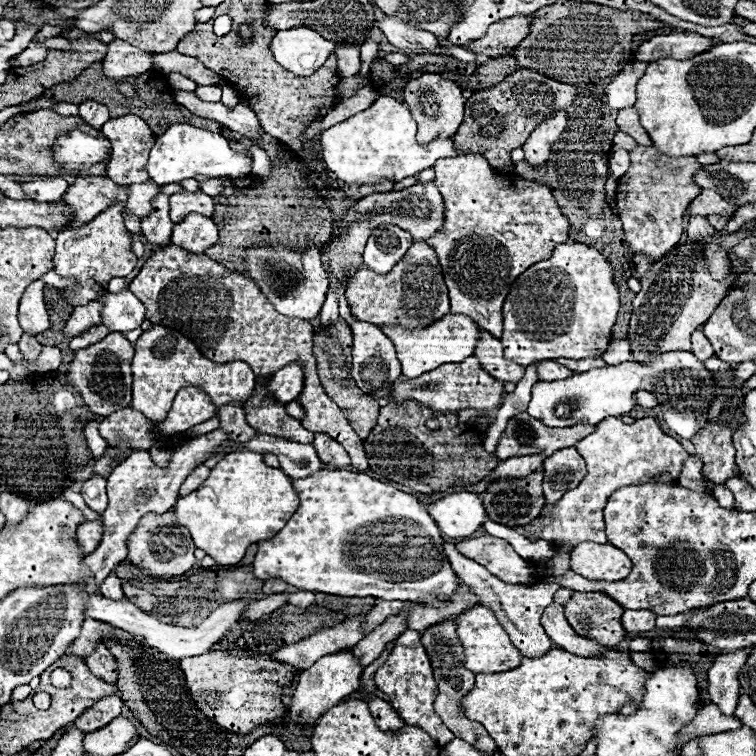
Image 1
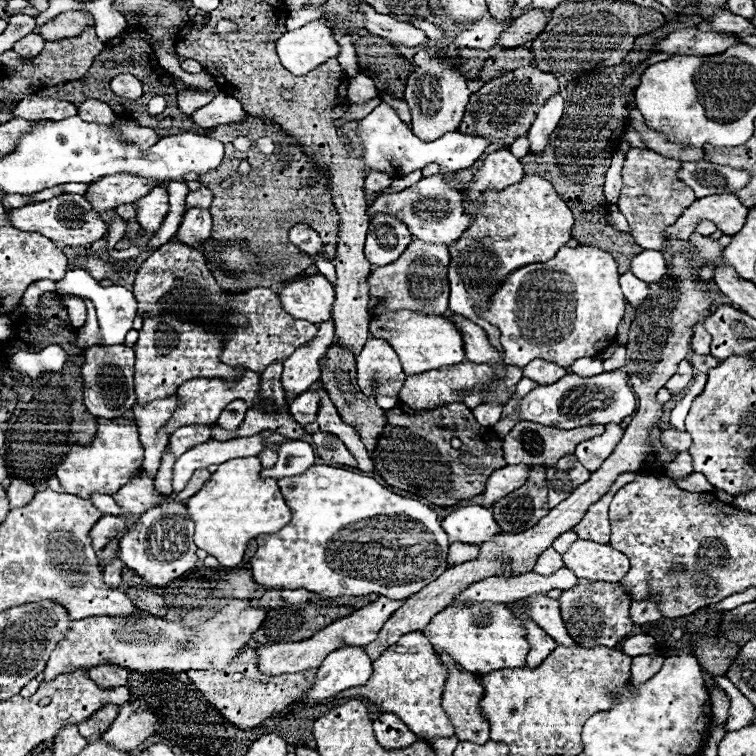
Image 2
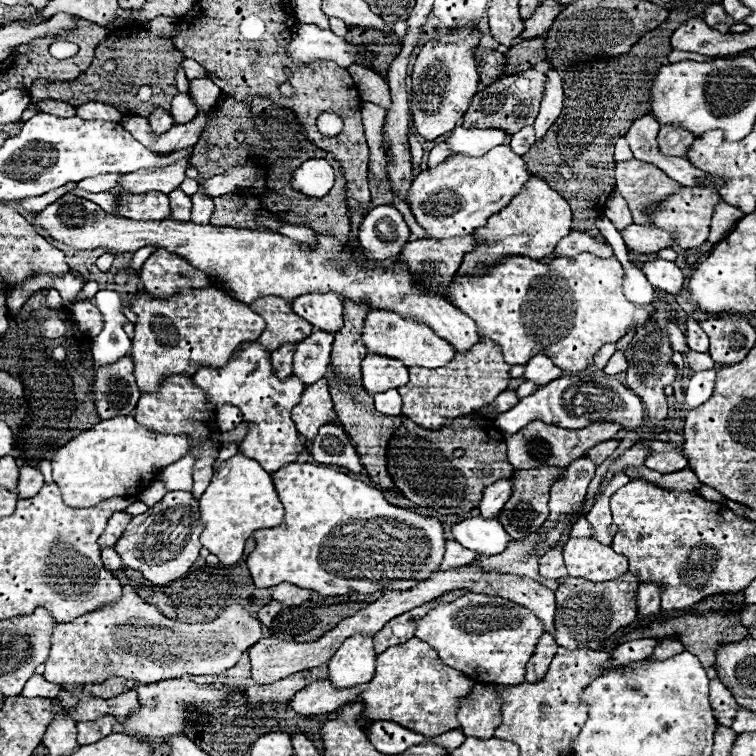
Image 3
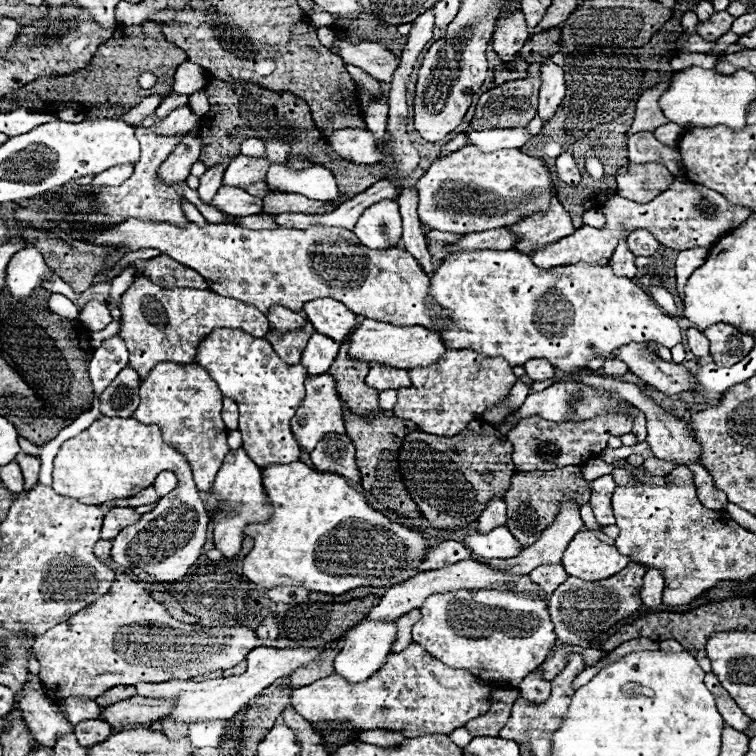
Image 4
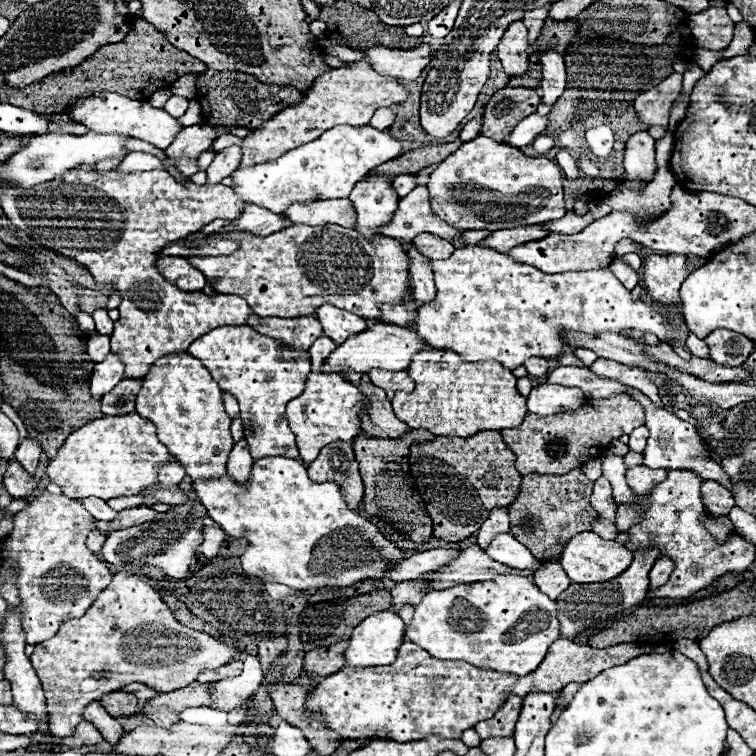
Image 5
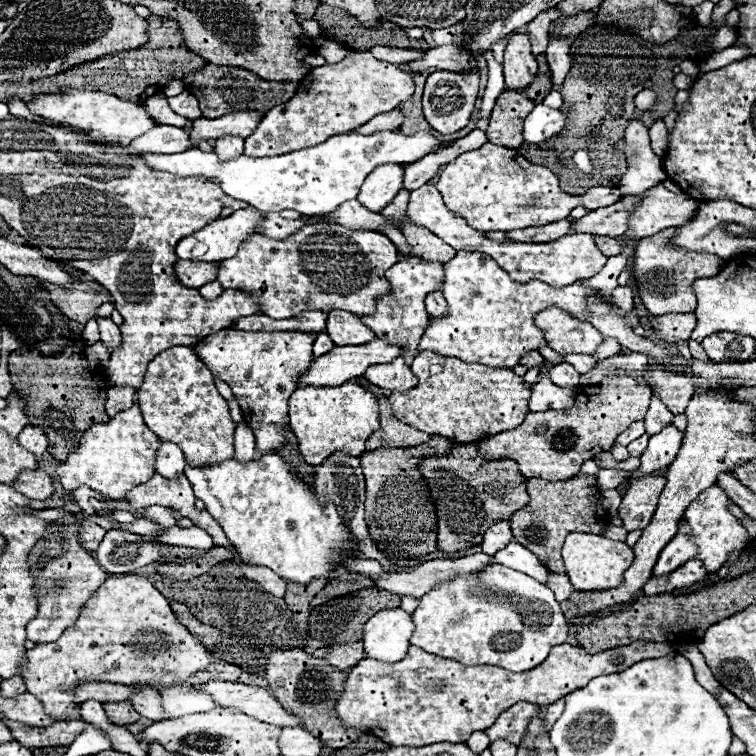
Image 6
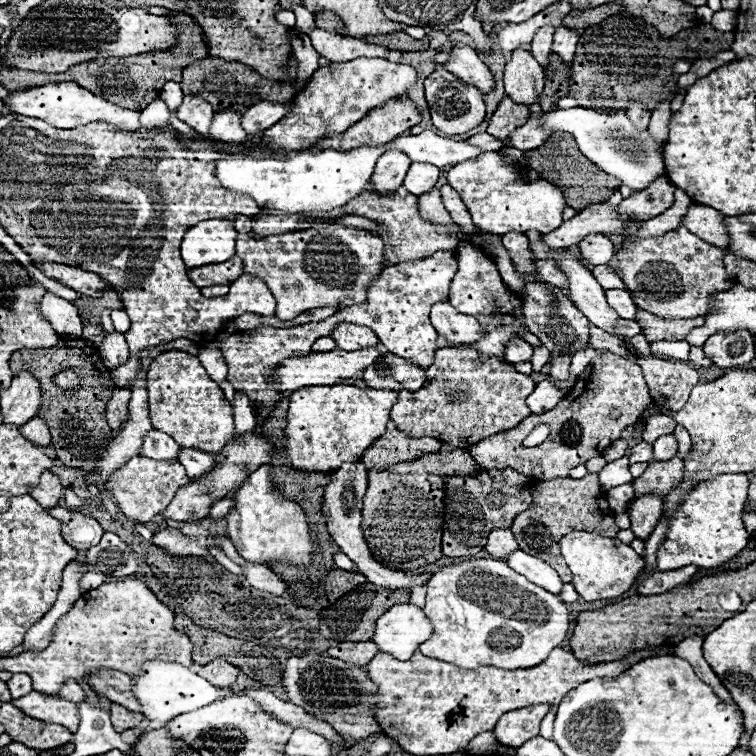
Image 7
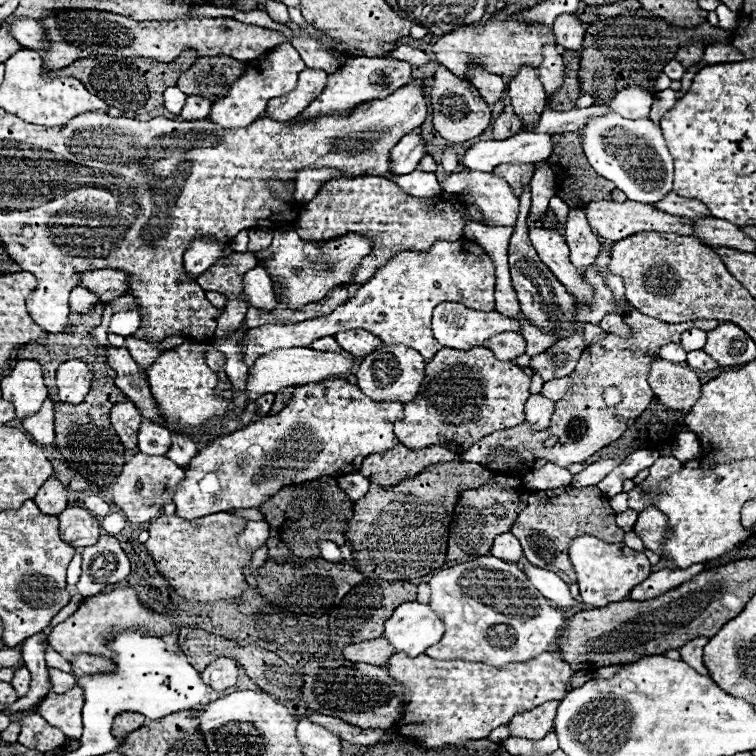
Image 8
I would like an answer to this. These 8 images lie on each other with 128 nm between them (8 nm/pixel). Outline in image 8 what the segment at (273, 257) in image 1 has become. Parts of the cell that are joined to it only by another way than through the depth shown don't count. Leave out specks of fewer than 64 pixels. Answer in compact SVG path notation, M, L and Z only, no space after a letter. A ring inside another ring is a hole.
M346 330L334 336L336 342L342 346L344 352L352 356L368 356L374 352L382 342L368 330Z

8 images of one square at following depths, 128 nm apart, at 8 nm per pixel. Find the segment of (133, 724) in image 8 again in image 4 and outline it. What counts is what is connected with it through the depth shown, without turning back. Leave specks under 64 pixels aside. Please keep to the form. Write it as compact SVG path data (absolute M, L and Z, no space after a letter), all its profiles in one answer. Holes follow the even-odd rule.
M114 686L114 688L106 690L104 694L100 694L96 698L96 704L104 708L104 706L110 706L112 702L120 702L120 700L132 698L132 696L136 696L136 688L134 686Z

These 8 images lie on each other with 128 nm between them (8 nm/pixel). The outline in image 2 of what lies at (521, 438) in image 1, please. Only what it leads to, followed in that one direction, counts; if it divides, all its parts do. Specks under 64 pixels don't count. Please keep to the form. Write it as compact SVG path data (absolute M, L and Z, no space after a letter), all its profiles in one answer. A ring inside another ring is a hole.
M516 422L516 426L504 436L502 450L504 460L508 464L528 464L528 466L554 466L558 458L564 454L574 454L576 446L588 438L594 438L596 434L602 434L604 426L580 426L576 430L556 430L552 426L540 426L536 422Z

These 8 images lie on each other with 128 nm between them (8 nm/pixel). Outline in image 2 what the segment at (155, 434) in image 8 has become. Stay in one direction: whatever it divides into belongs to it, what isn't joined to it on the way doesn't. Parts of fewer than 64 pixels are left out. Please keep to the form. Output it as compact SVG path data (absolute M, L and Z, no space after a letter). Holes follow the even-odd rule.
M262 434L246 436L246 438L234 438L234 440L210 440L200 446L194 446L186 450L178 462L174 464L174 490L180 492L184 488L184 482L194 474L198 468L208 468L212 464L220 464L232 458L242 456L256 456L266 448L266 440Z

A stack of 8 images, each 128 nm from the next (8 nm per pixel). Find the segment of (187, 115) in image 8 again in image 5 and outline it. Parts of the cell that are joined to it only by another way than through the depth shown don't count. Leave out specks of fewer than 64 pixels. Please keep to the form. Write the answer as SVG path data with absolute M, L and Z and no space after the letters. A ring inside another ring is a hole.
M170 96L164 110L168 110L168 114L172 114L174 118L180 118L186 110L188 110L188 98L182 98L182 96ZM224 134L224 135L221 135L220 137L218 137L213 145L212 145L212 148L214 151L218 152L220 150L223 150L224 148L227 148L233 144L236 144L236 145L239 145L242 147L243 145L243 138L239 138L239 137L236 137L232 134Z

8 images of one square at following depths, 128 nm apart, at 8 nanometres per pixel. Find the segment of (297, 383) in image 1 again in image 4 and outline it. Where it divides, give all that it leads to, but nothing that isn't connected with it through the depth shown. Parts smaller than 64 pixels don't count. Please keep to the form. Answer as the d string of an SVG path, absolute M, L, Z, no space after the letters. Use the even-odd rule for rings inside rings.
M314 332L302 352L302 358L300 358L300 364L308 368L308 376L324 374L330 368L332 358L338 352L338 346L340 346L340 342Z

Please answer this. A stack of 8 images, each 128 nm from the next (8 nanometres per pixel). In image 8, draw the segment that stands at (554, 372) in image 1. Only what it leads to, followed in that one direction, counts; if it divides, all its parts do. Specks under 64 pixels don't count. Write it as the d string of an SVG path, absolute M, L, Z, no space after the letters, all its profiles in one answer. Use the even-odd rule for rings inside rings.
M518 332L516 334L498 334L498 336L490 338L488 344L490 344L490 350L494 352L494 356L504 362L512 362L526 352L526 342Z

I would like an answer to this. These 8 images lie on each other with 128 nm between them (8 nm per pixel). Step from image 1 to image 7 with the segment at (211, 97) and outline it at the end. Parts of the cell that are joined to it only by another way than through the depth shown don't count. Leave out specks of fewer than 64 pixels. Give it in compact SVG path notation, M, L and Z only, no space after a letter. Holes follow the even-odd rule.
M58 82L58 84L40 86L40 88L10 92L8 110L28 116L28 118L40 118L56 128L76 128L76 126L86 126L90 122L106 122L112 128L120 128L120 130L128 130L128 132L140 130L140 122L138 122L140 112L120 108L118 104L112 104L112 102L84 90L76 82Z

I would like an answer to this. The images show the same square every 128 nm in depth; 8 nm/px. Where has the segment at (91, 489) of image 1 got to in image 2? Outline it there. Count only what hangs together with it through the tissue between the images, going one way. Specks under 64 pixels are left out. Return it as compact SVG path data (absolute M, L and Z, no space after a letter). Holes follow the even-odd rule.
M94 492L94 494L90 496L90 500L92 500L92 504L94 504L96 508L100 508L102 514L119 516L123 512L122 508L118 508L118 506L114 504L114 500L112 500L110 496L104 496L104 494L100 494L100 492Z

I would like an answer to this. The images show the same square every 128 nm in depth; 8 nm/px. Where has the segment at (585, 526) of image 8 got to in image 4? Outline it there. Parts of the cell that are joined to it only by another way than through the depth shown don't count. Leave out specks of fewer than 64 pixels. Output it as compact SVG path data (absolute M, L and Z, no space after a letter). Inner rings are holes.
M564 466L560 470L532 470L532 472L516 472L512 476L510 488L506 490L506 506L508 506L508 520L506 528L512 532L512 536L522 542L522 546L530 546L542 530L554 522L556 510L560 500L564 498L576 498L576 502L582 506L590 498L590 486L582 478L580 466Z

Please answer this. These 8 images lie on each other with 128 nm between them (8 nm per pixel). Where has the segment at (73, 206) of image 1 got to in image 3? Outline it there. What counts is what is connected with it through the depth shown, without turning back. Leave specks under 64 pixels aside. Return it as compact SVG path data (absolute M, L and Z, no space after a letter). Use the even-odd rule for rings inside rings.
M178 162L176 166L164 166L164 170L140 170L136 174L124 174L118 178L116 188L112 190L116 196L128 194L144 194L152 190L160 190L164 194L178 188L184 180L188 162Z

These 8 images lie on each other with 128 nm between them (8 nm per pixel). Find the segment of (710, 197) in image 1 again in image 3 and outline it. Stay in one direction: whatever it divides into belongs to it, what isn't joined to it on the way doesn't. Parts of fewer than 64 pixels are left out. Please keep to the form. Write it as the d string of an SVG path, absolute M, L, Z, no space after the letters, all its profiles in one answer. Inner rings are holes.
M720 200L714 206L714 214L712 214L712 238L710 238L710 242L716 244L722 238L726 238L736 228L740 218L744 218L742 210L738 210L736 206L730 206L724 200ZM636 224L626 226L620 234L622 234L626 246L638 254L654 254L658 250L670 248L674 244L674 238L676 238L672 232L666 232L660 228L636 226Z

